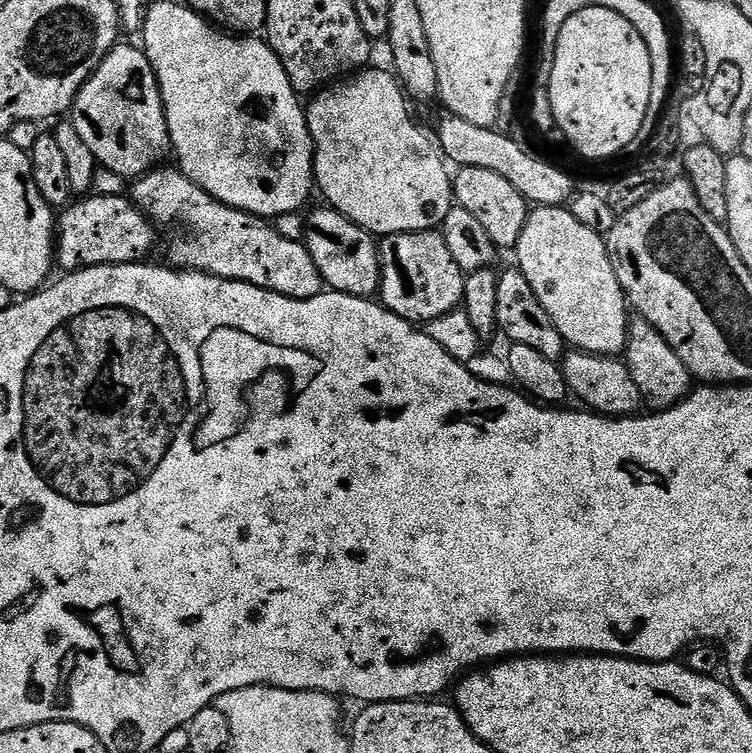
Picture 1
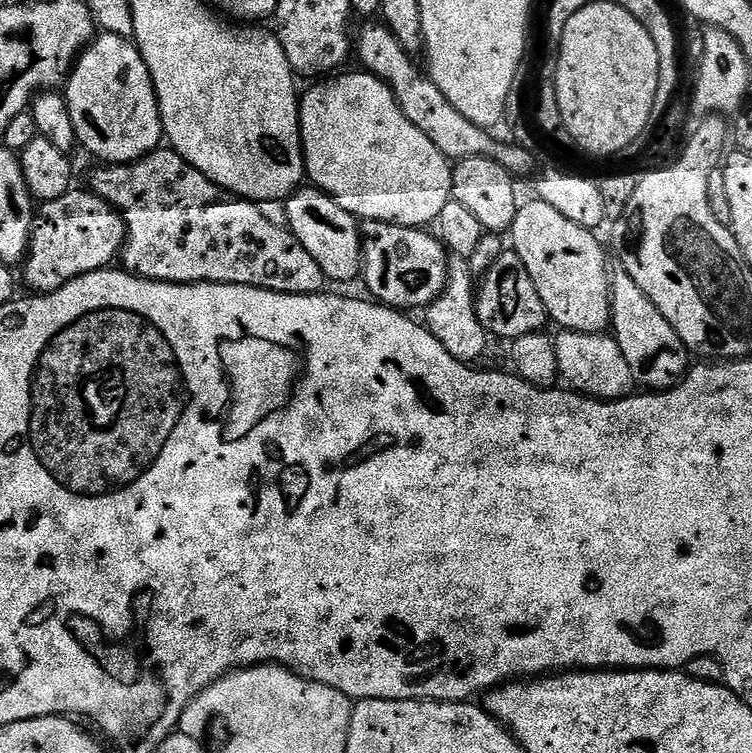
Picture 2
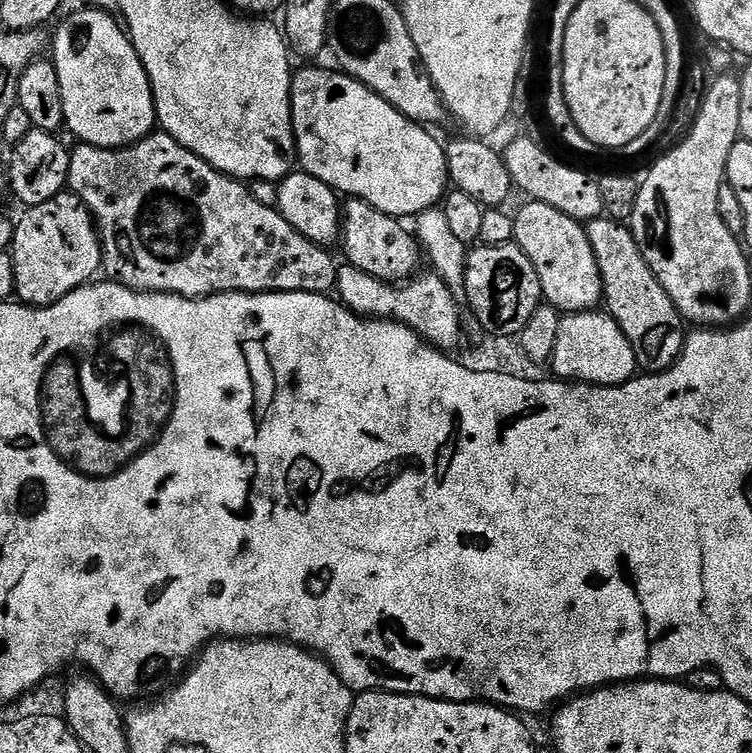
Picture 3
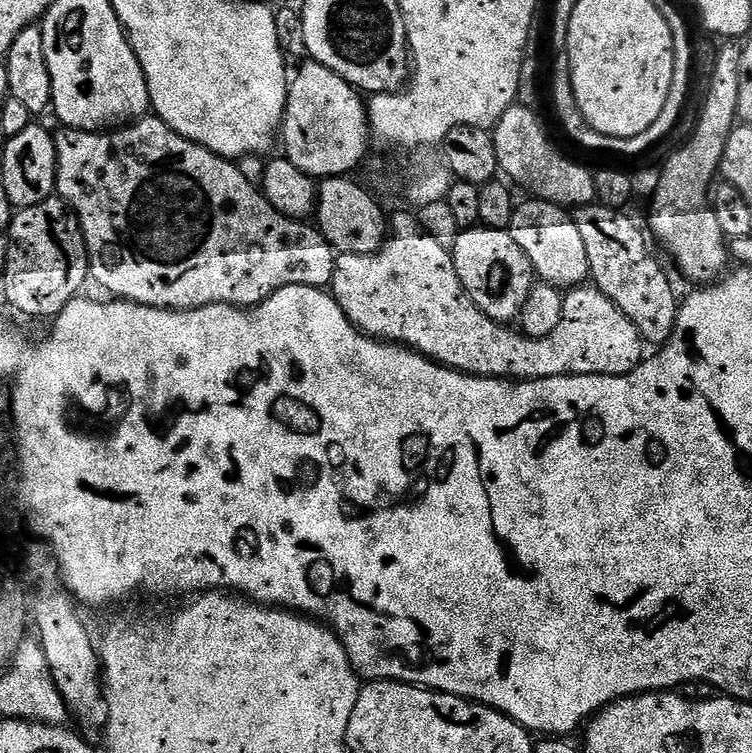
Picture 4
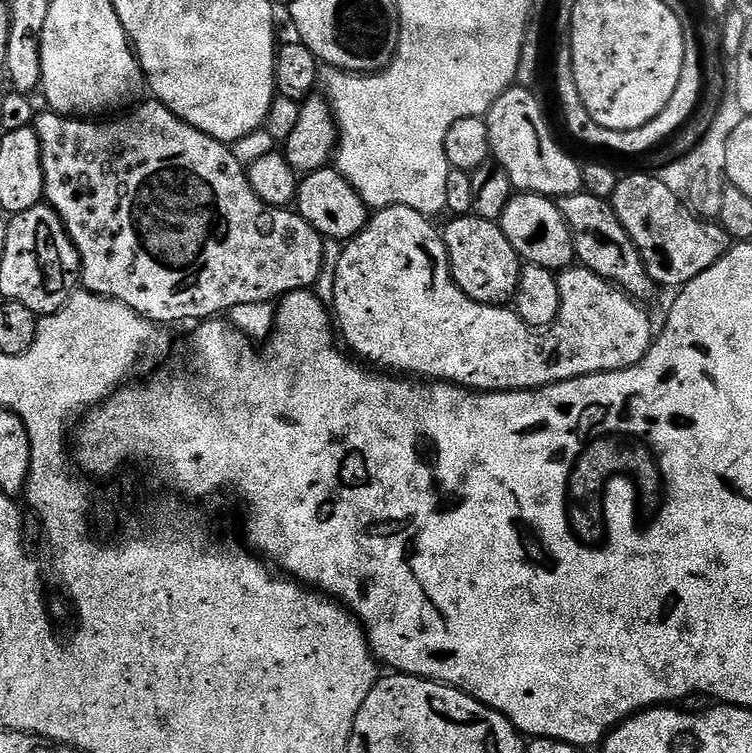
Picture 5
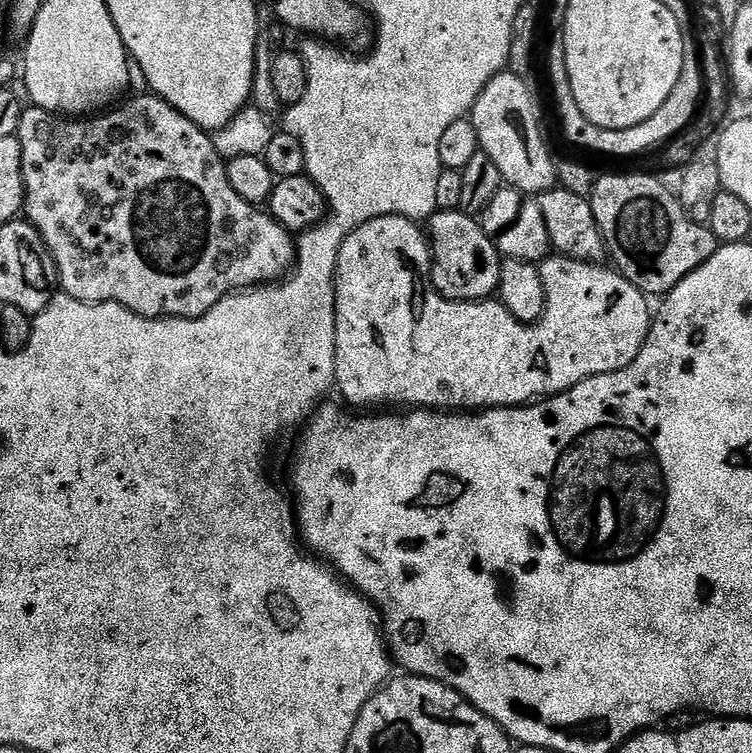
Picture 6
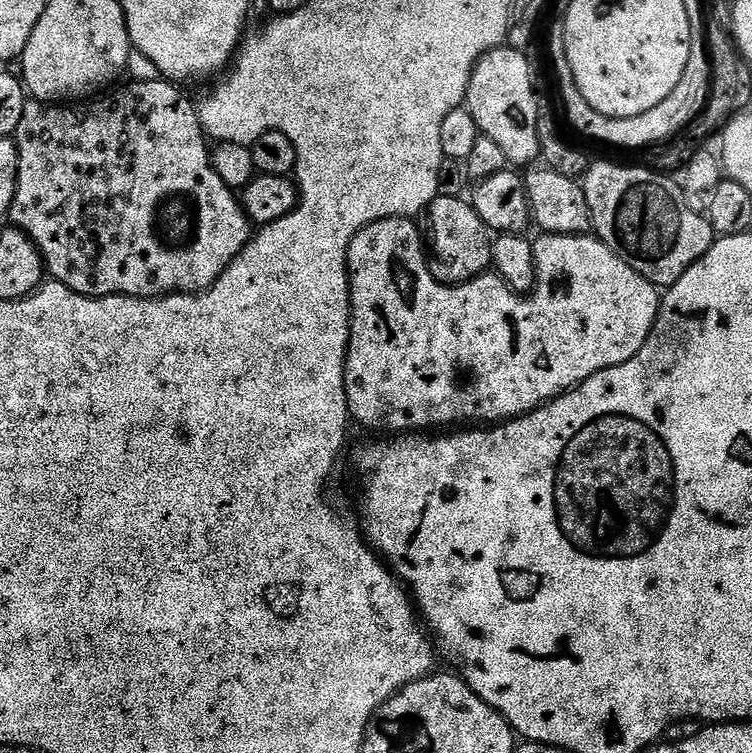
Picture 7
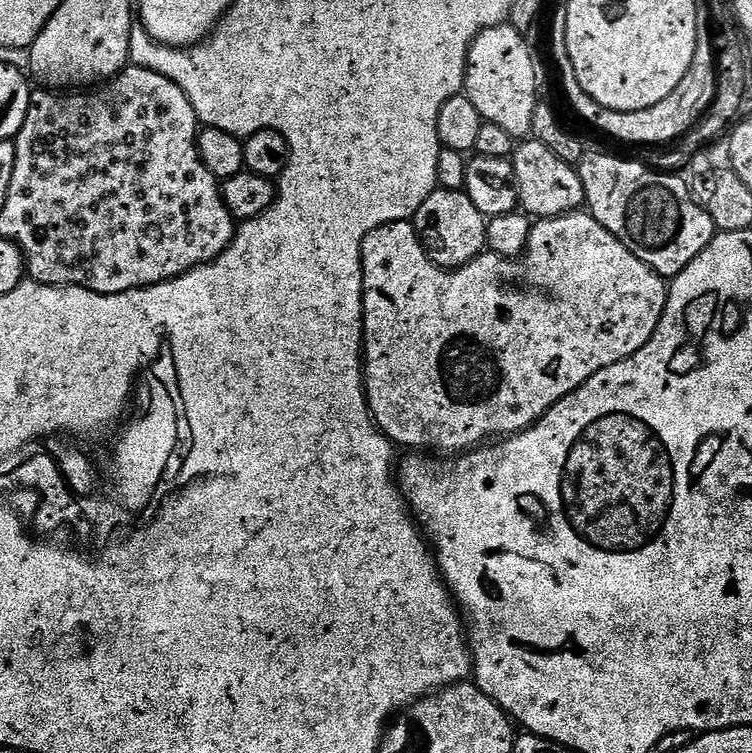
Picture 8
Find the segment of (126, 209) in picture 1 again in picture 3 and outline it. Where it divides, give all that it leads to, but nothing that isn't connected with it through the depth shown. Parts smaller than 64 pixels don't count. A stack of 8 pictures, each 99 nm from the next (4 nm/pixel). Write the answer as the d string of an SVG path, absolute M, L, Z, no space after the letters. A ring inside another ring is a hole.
M71 190L60 192L50 202L42 202L42 206L34 206L23 213L21 220L15 221L16 233L12 239L10 253L14 264L14 282L16 283L15 299L19 303L34 308L45 308L58 302L66 294L76 288L83 288L93 279L95 272L101 271L100 234L96 230L96 222L88 212L88 208Z

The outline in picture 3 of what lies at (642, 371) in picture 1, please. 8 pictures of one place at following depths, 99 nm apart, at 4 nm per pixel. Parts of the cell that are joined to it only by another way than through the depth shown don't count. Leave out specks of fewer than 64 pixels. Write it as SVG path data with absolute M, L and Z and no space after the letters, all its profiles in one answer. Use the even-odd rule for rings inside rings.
M607 218L589 220L586 231L604 287L603 307L618 322L618 326L622 326L622 334L626 334L630 346L634 346L637 369L648 374L666 371L676 363L680 351L684 349L684 317L666 290L662 290L658 278L654 278L650 266L646 266L646 260L642 258L640 247L627 223Z

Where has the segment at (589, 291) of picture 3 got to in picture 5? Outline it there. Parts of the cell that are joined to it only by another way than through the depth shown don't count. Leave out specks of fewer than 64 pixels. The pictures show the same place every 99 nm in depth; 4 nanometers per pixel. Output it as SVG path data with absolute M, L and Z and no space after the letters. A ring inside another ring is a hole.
M527 194L513 198L498 223L510 246L514 246L514 250L520 255L521 261L553 270L563 270L573 263L572 232L555 199Z

